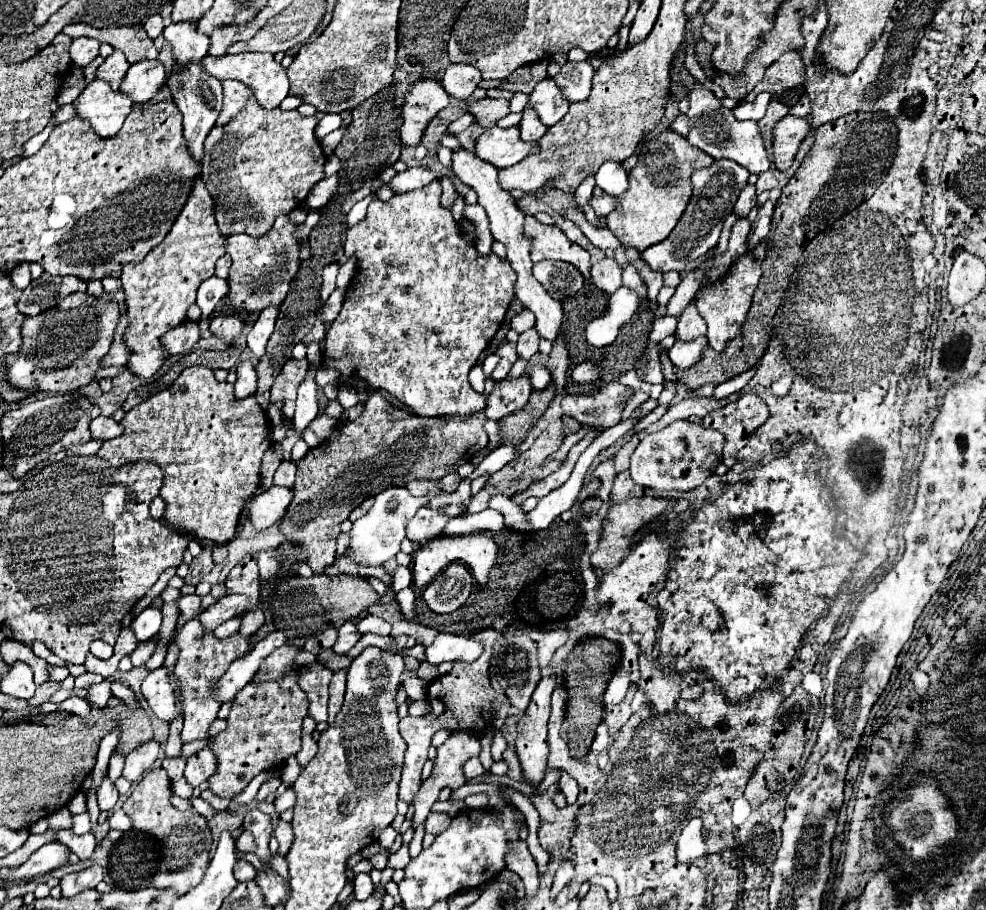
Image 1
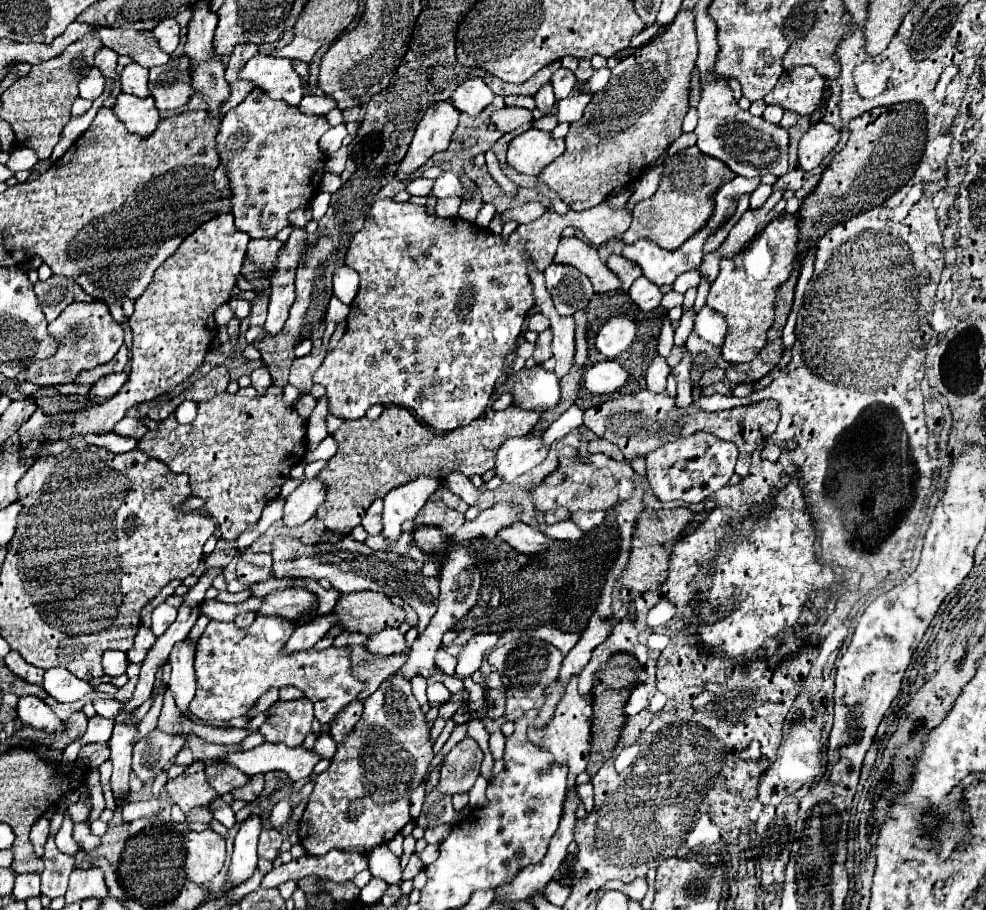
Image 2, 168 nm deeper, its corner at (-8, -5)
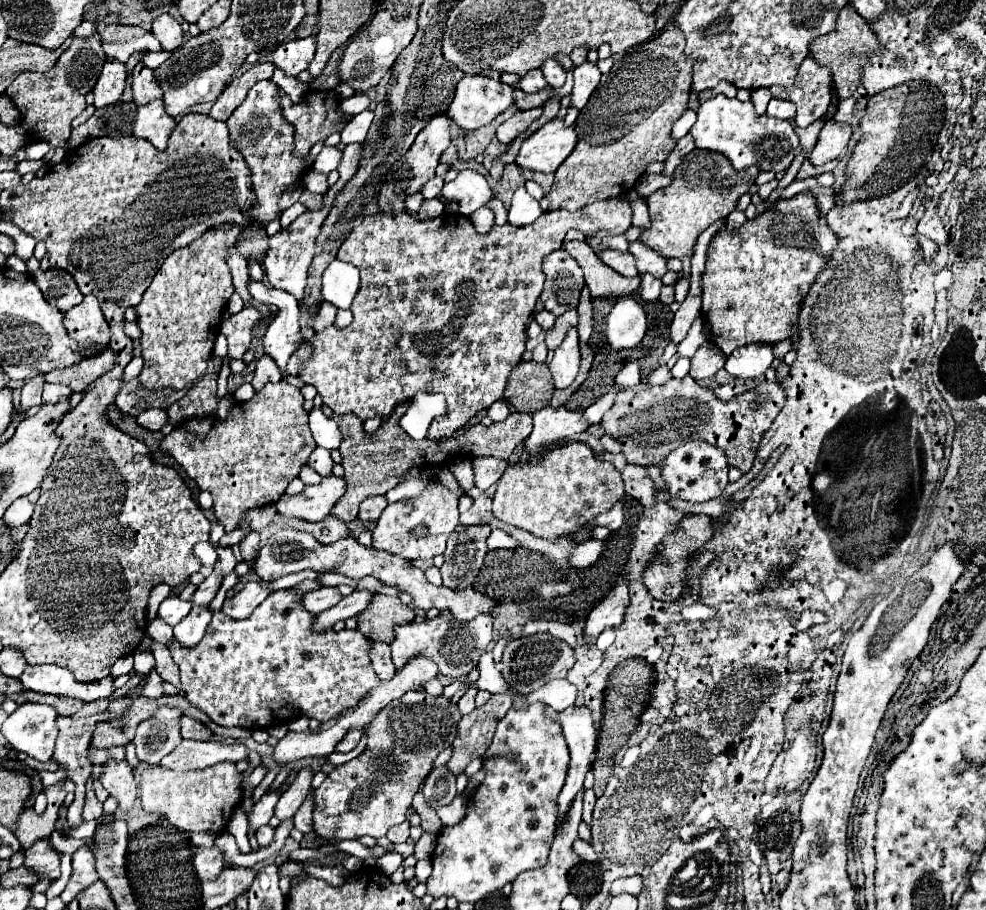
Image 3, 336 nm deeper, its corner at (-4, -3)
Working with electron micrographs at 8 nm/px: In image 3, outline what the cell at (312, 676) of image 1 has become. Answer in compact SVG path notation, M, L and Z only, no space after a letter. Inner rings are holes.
M284 589L274 591L260 603L248 619L236 621L228 615L214 613L202 641L192 649L178 647L176 641L168 645L172 659L180 667L182 691L190 705L202 709L214 723L222 727L246 727L262 729L276 721L288 721L296 711L304 711L308 717L318 721L334 719L348 707L356 707L364 693L380 683L378 675L372 669L368 649L368 639L358 631L342 629L340 633L328 629L324 633L312 631L310 623L314 615L304 611L300 605L302 593Z

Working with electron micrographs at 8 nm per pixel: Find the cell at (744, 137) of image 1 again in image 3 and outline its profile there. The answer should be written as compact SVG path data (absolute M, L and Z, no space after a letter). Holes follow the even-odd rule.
M716 95L698 107L698 121L690 129L698 149L710 149L728 157L736 171L744 167L758 165L760 171L786 171L798 151L798 135L786 119L774 119L768 115L758 115L754 105L730 99L726 95Z

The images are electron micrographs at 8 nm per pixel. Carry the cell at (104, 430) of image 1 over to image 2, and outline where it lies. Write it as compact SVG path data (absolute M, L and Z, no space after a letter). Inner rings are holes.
M124 417L114 427L114 433L122 435L122 437L134 437L134 439L142 439L146 435L146 431L148 431L148 427L144 425L144 421L140 417Z

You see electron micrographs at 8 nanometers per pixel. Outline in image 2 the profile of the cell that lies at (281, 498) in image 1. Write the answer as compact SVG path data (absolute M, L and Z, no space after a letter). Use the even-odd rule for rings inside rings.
M318 477L302 481L300 487L288 495L282 521L288 527L298 527L306 523L316 515L324 499L326 499L326 485Z

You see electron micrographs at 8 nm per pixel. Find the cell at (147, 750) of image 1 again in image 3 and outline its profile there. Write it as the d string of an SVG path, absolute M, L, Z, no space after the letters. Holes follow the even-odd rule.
M162 707L150 719L142 721L136 729L134 745L138 761L148 765L158 765L160 759L176 749L182 741L180 737L180 711Z

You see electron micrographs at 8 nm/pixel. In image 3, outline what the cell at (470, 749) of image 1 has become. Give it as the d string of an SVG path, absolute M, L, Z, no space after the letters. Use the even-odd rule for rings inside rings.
M508 691L504 695L492 695L482 707L476 707L470 715L460 719L456 741L452 743L452 757L446 763L452 775L458 777L472 759L484 757L498 721L508 713L510 707L512 693Z

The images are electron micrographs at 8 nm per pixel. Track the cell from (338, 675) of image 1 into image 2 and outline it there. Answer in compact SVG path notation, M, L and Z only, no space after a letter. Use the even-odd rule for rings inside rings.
M356 699L356 701L350 703L348 709L346 709L344 713L340 713L338 719L332 723L332 727L330 727L332 739L334 739L336 743L342 743L344 737L352 733L352 729L354 729L354 725L358 723L360 715L362 715L362 701Z

